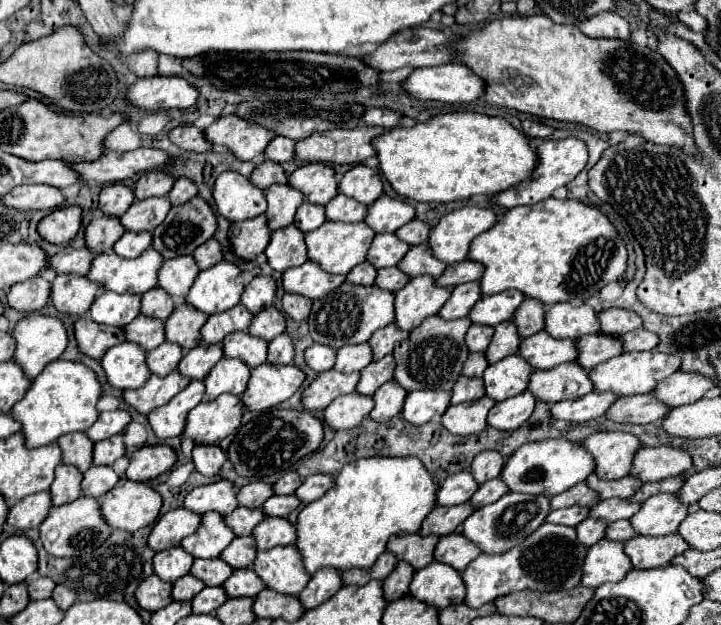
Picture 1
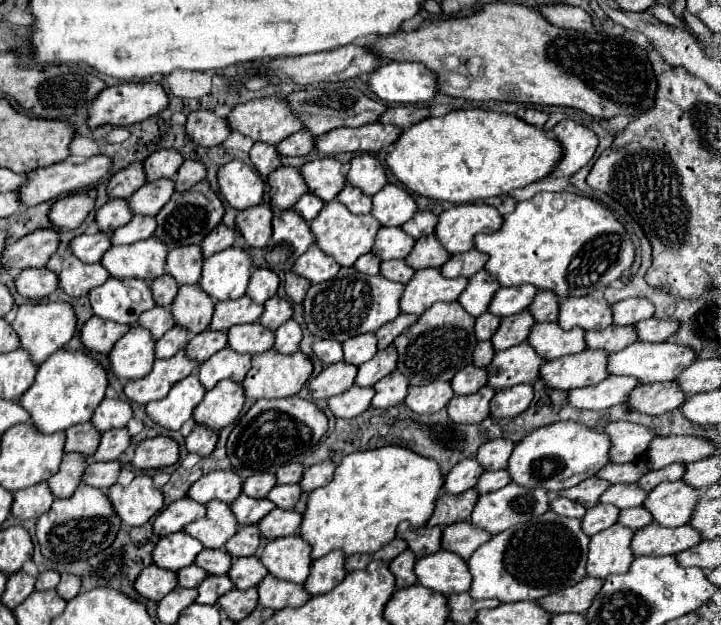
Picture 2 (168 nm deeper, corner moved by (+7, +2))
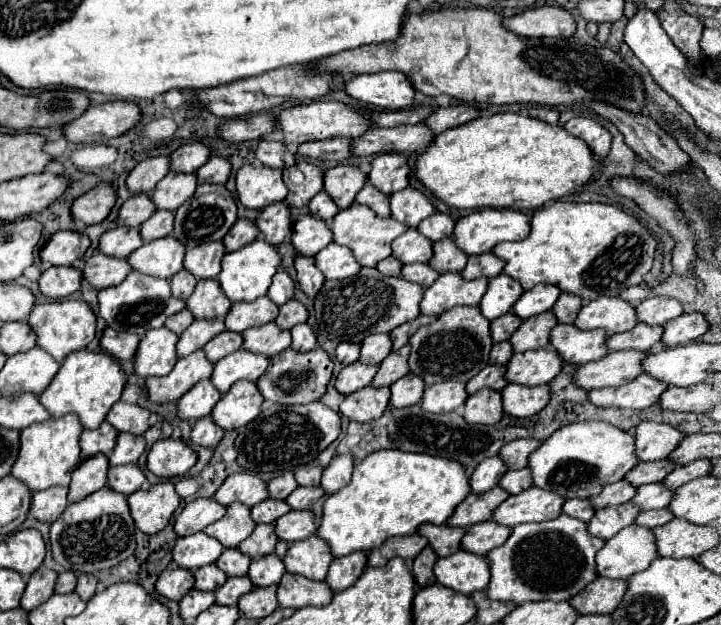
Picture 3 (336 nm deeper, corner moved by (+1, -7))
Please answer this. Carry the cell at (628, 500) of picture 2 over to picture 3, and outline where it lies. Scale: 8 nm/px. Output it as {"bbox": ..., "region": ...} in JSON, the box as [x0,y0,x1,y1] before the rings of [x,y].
{"bbox":[632,482,674,510],"region":[[[656,482],[656,484],[640,486],[632,502],[638,504],[642,510],[650,510],[650,508],[666,508],[672,498],[674,498],[674,490],[670,488],[666,490],[660,486],[660,482]]]}

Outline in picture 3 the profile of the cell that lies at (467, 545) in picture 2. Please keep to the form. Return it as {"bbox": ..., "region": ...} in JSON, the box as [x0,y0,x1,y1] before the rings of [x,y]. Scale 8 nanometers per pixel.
{"bbox":[462,520,510,556],"region":[[[486,520],[468,528],[462,538],[462,548],[474,554],[486,556],[490,550],[502,546],[510,536],[510,528],[502,524],[494,524],[494,520]]]}

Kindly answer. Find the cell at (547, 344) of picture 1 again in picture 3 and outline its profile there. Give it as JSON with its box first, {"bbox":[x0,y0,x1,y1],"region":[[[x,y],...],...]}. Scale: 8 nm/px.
{"bbox":[550,324,608,366],"region":[[[558,324],[552,330],[550,344],[558,350],[558,354],[576,366],[582,366],[586,362],[600,360],[608,354],[606,348],[608,334],[598,330],[580,330],[574,324]]]}

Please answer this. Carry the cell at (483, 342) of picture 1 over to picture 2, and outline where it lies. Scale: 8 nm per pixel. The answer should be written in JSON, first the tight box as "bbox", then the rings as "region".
{"bbox":[474,313,500,341],"region":[[[484,313],[480,317],[476,317],[476,323],[474,323],[474,335],[478,341],[488,341],[494,331],[498,329],[500,325],[500,317],[492,315],[492,313]]]}

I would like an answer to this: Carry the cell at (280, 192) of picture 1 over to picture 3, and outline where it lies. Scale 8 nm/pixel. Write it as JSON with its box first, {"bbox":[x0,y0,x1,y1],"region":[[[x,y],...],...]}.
{"bbox":[284,162,324,208],"region":[[[296,162],[284,170],[284,182],[290,190],[286,196],[288,206],[302,208],[324,188],[324,168],[314,162]]]}

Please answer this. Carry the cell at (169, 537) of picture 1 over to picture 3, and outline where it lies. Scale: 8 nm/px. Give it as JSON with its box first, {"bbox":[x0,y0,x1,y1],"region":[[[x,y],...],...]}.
{"bbox":[174,498,226,536],"region":[[[196,498],[184,506],[184,510],[176,516],[174,530],[178,536],[188,536],[192,532],[204,530],[212,522],[220,520],[226,514],[226,506],[218,504],[212,498]]]}

